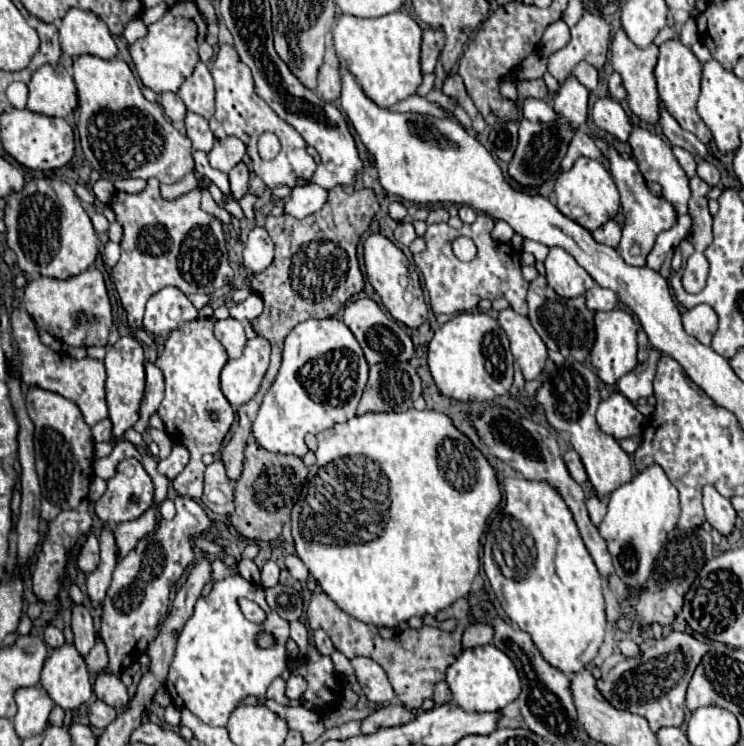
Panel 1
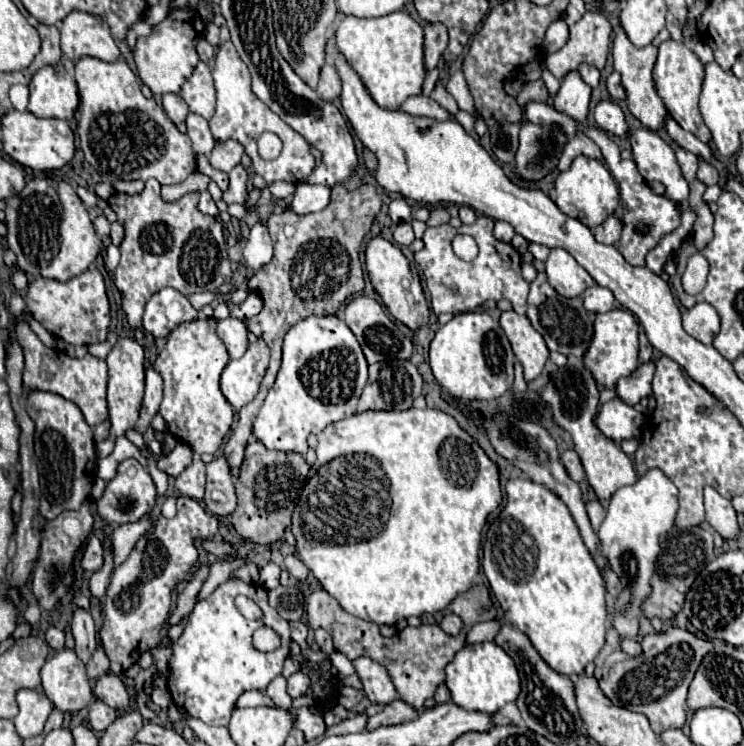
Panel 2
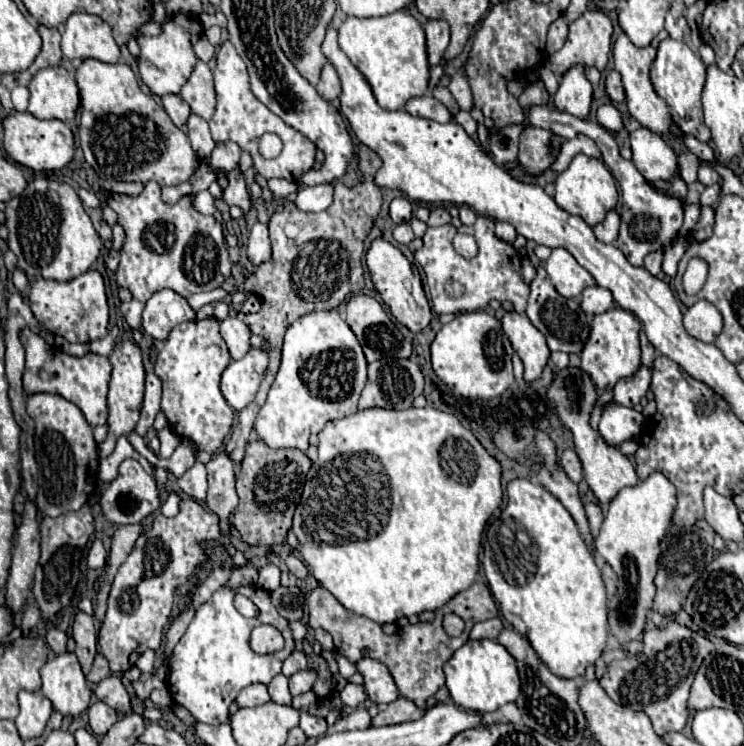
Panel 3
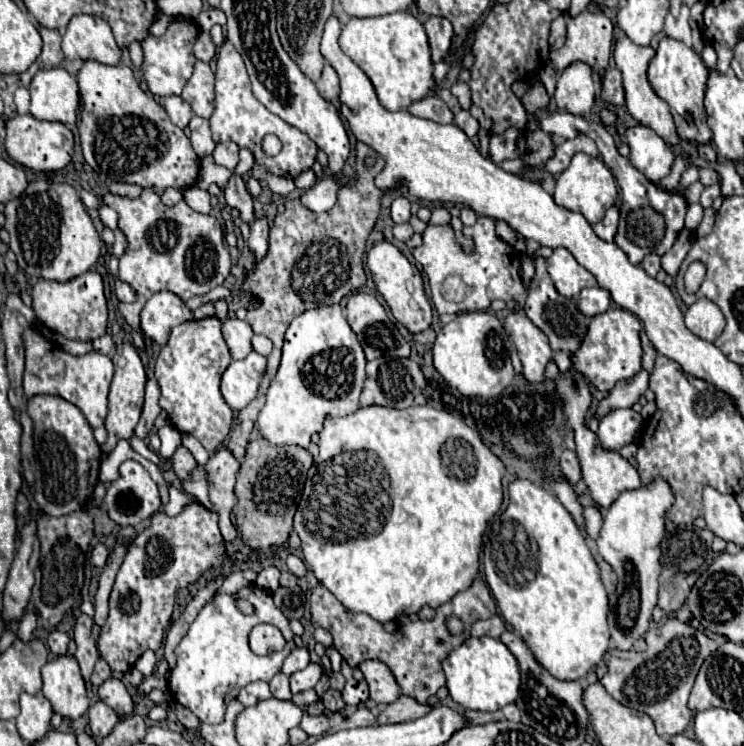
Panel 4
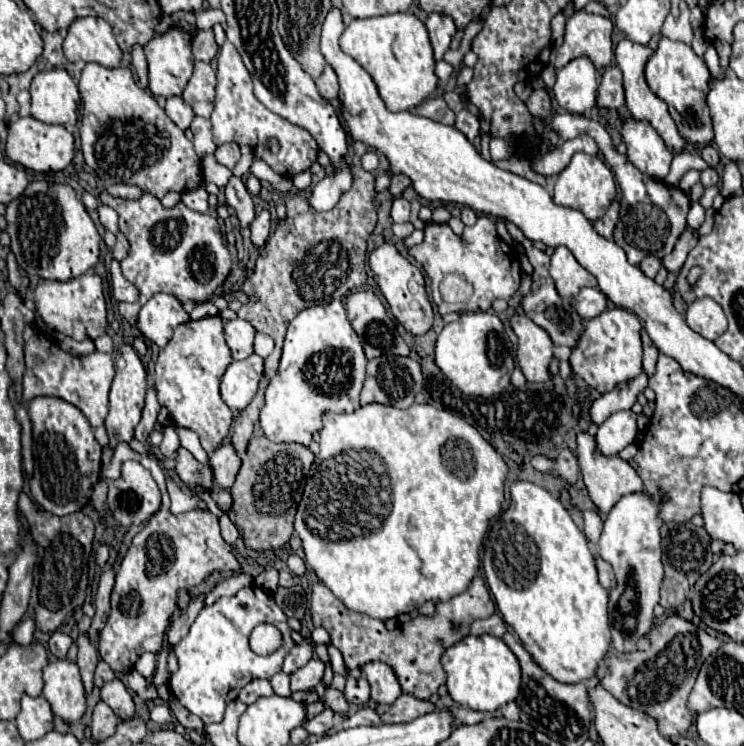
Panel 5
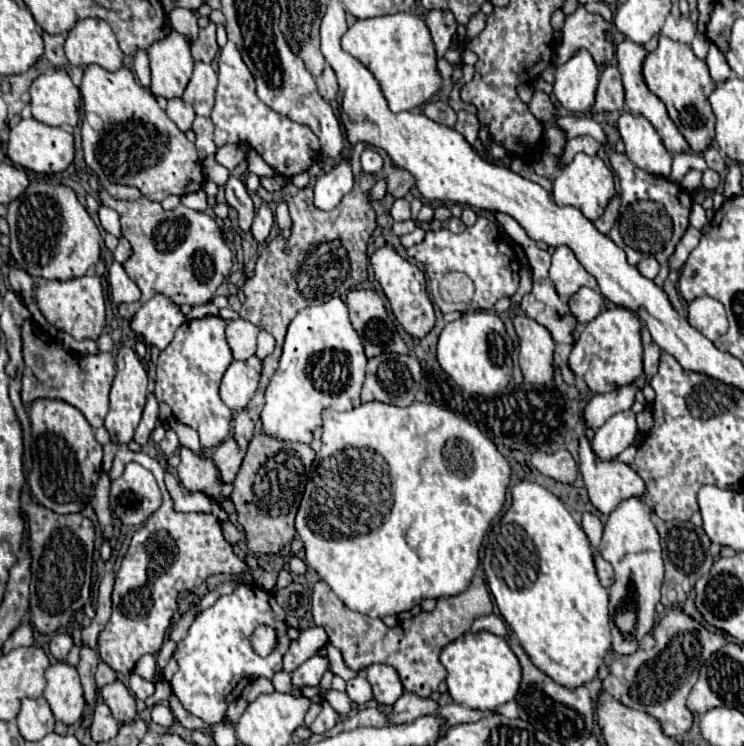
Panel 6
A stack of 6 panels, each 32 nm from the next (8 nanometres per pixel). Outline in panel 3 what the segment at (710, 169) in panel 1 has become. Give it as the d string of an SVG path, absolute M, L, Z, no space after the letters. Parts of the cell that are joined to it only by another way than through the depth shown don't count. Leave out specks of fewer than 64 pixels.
M700 166L698 168L698 180L704 184L704 186L710 186L710 184L716 184L720 180L720 174L712 168L712 166Z

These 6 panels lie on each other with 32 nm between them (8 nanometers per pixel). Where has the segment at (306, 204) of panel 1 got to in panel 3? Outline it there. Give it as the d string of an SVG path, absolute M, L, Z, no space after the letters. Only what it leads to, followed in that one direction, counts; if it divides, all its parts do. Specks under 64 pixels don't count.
M318 184L310 188L300 188L296 196L296 206L304 212L322 212L334 202L334 184Z

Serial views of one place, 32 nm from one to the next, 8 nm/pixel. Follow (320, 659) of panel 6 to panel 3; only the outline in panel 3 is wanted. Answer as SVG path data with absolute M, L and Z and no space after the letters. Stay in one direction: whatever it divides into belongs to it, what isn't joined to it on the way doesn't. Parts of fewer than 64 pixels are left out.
M306 668L306 670L292 674L290 676L290 694L296 696L296 694L302 694L302 692L308 692L314 686L316 678L318 678L318 672L314 668Z

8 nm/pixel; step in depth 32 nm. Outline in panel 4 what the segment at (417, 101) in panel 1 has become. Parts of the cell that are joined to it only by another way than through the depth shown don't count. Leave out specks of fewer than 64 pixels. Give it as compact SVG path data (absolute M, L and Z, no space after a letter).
M426 96L426 98L410 104L408 106L410 114L412 114L412 108L414 108L414 114L420 118L428 118L428 120L434 120L440 124L452 124L454 122L454 114L444 104L444 100L438 96Z

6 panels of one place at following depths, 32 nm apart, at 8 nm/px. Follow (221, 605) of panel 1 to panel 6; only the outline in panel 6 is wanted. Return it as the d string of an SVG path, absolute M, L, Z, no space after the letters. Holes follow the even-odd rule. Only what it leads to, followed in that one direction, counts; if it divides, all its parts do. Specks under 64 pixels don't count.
M240 584L228 596L220 596L214 606L204 610L190 626L188 636L178 642L174 658L178 672L172 678L172 690L182 706L206 724L216 724L224 718L230 702L238 700L246 684L254 678L272 678L282 670L282 658L290 646L286 636L286 614L272 592L256 584ZM258 626L272 626L278 634L278 644L270 656L262 658L252 648L252 634Z

